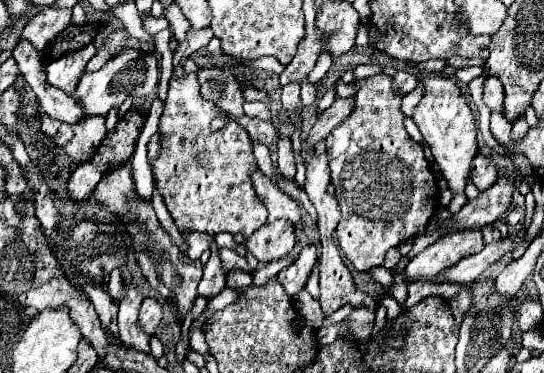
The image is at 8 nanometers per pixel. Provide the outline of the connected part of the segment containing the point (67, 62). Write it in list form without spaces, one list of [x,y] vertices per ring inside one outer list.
[[[87,45],[79,49],[79,51],[69,51],[57,59],[51,59],[45,67],[47,71],[47,83],[65,91],[65,93],[73,93],[81,75],[85,73],[85,65],[87,61],[95,55],[95,45]]]

